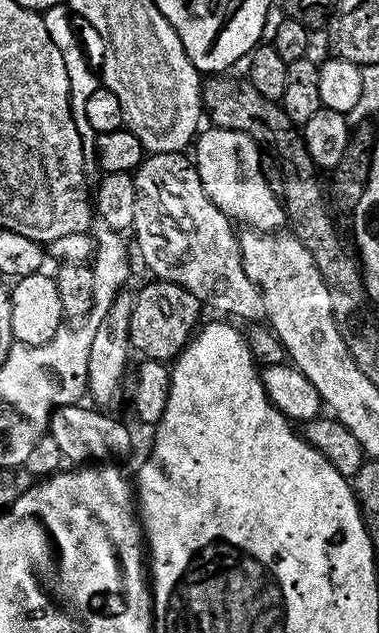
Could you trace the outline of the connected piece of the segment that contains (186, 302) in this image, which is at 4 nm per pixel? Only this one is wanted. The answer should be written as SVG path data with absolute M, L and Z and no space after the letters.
M153 280L152 285L135 294L134 311L130 315L128 339L133 350L149 361L172 363L188 348L194 334L201 328L202 306L198 298L169 281Z

